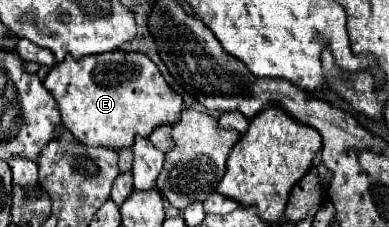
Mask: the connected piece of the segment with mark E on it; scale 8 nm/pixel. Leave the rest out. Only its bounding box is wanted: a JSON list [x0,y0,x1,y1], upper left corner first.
[43,51,183,147]

